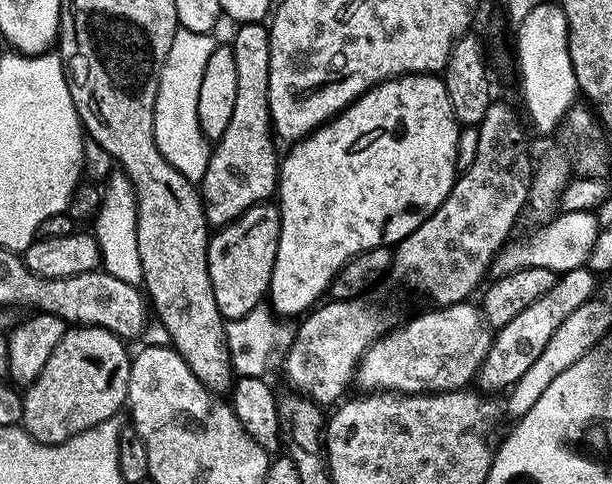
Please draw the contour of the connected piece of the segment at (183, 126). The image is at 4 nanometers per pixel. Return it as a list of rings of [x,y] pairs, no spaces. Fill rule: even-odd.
[[[179,30],[170,37],[170,44],[160,60],[154,89],[154,141],[164,158],[184,178],[201,181],[210,161],[211,145],[202,134],[196,114],[196,102],[200,98],[200,78],[204,78],[204,66],[214,52],[216,41],[204,32]]]

